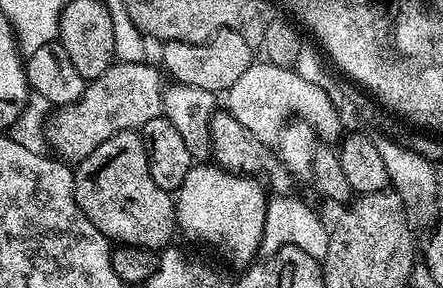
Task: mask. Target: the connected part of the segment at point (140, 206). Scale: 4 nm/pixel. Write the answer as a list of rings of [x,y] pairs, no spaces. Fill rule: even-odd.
[[[124,130],[111,136],[111,140],[103,140],[91,156],[76,163],[73,187],[81,211],[114,243],[142,246],[154,252],[172,243],[169,241],[177,226],[175,198],[151,180],[147,148],[138,131]]]

